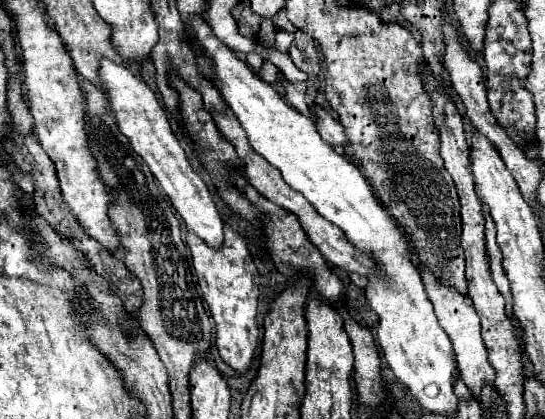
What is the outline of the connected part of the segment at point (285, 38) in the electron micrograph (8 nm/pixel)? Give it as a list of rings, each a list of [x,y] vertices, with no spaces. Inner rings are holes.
[[[277,32],[275,34],[275,48],[279,52],[287,52],[289,46],[291,46],[291,42],[293,42],[293,34],[291,32]]]

